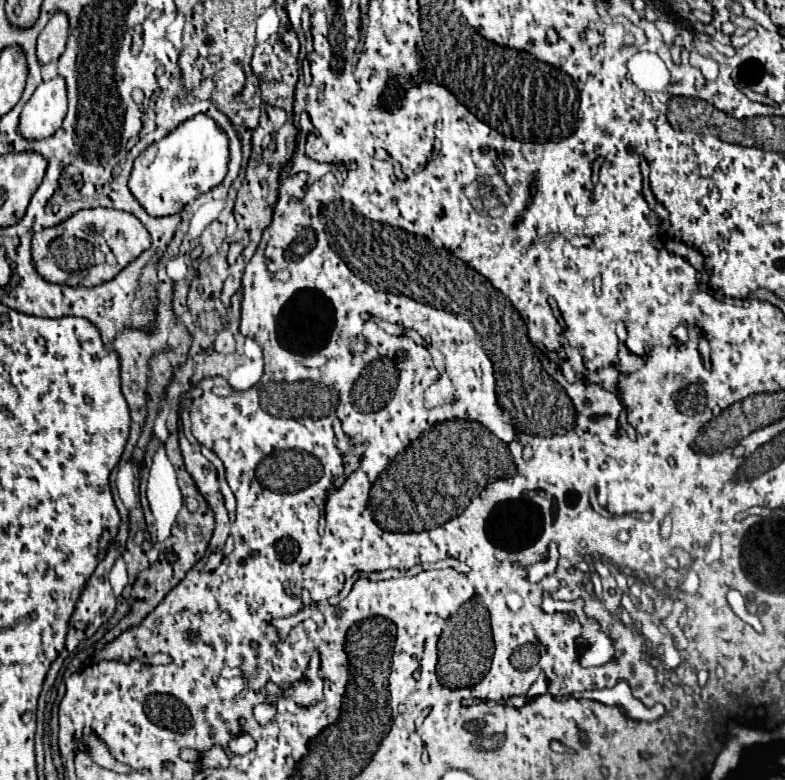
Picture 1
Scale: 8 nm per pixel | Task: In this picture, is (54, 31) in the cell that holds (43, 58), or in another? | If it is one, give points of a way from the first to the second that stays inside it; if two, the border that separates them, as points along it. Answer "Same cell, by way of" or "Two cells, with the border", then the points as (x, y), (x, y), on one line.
Same cell, by way of (52, 45)

